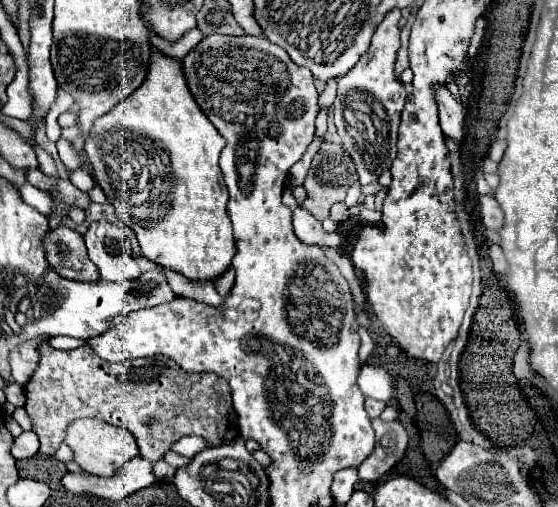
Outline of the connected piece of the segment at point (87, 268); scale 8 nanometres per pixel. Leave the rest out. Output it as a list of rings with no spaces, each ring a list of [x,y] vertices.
[[[56,226],[42,238],[46,260],[56,274],[76,282],[98,282],[100,274],[86,254],[84,236],[68,226]]]

